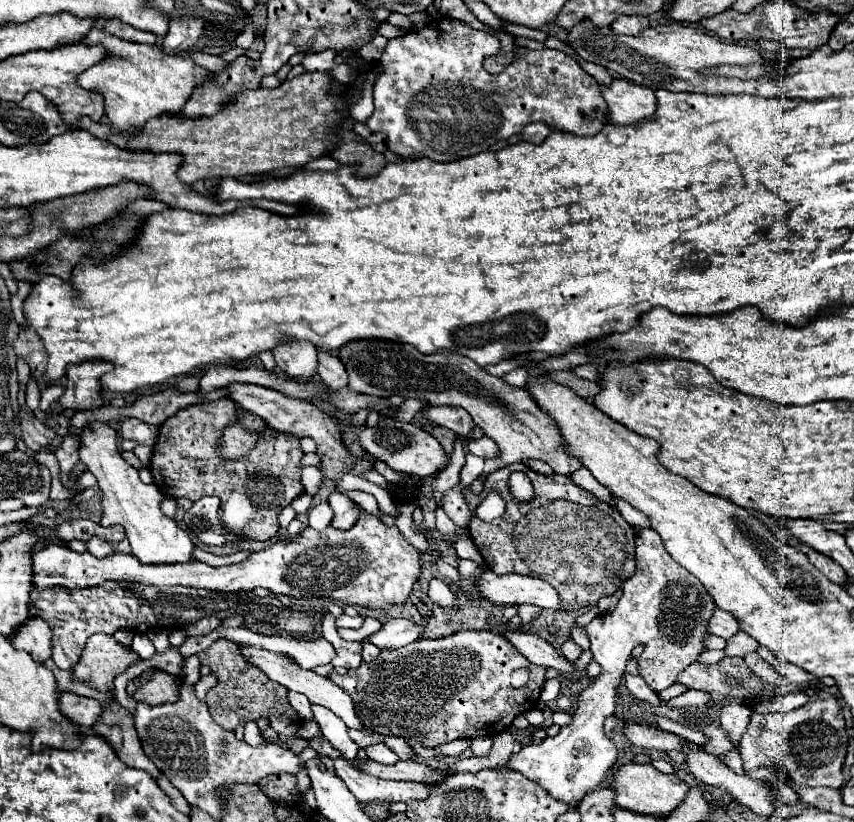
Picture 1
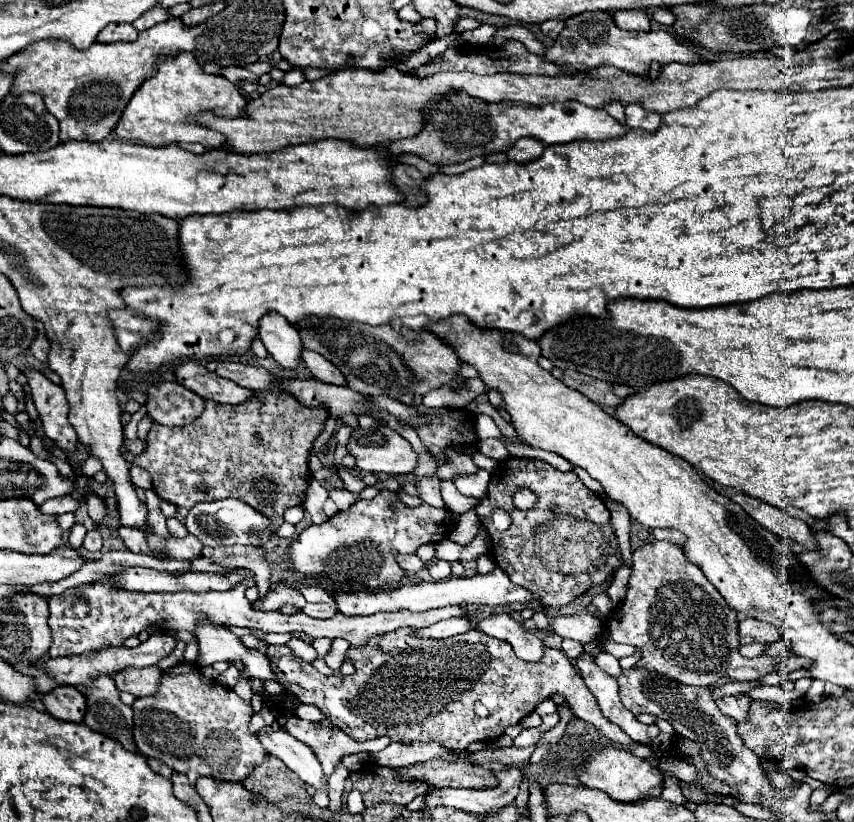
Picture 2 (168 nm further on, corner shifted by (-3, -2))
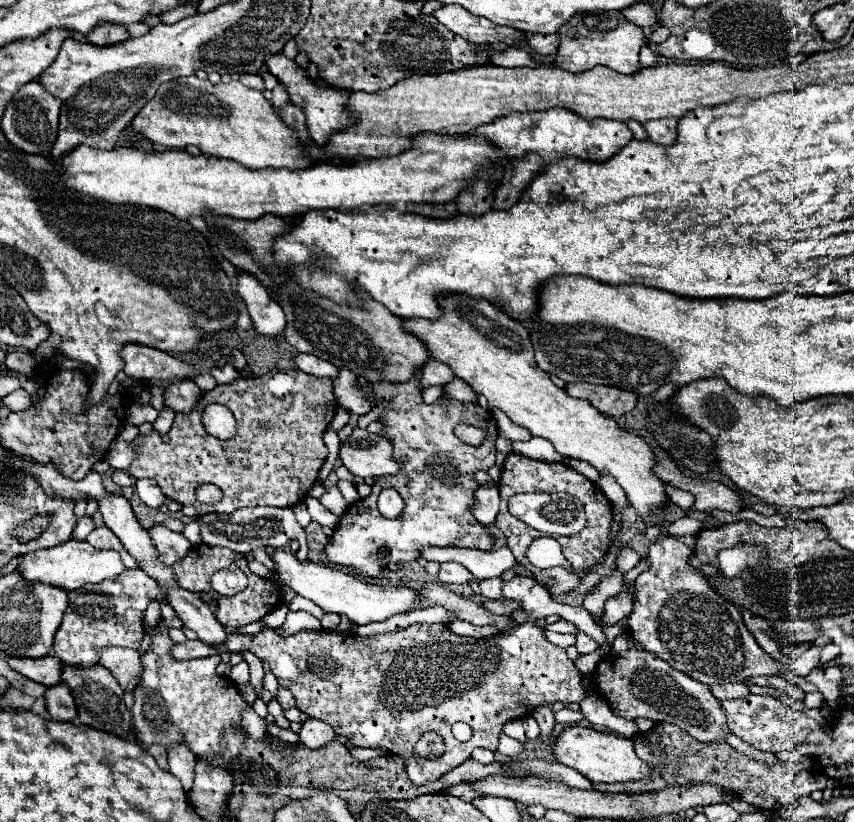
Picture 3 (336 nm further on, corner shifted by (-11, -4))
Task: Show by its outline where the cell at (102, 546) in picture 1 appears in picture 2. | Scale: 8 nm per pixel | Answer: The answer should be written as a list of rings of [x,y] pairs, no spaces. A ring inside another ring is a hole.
[[[98,529],[88,531],[86,537],[84,537],[82,547],[84,547],[86,551],[92,551],[92,553],[94,553],[94,551],[100,551],[100,549],[102,549],[102,535],[100,535],[100,531],[98,531]]]

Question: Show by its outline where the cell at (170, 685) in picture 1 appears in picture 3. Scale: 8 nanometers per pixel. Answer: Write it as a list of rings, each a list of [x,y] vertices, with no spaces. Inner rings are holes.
[[[108,647],[100,651],[102,667],[110,669],[110,673],[118,679],[124,691],[134,691],[140,683],[140,651],[126,647]]]

